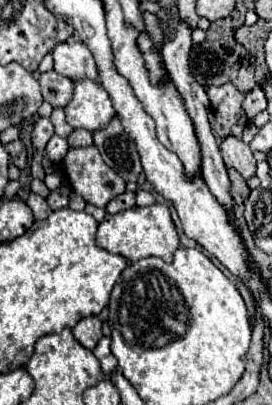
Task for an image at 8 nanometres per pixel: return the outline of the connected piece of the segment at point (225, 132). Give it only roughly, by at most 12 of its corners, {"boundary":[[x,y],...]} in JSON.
{"boundary":[[231,84],[209,86],[219,138],[241,138],[249,124],[243,94]]}

